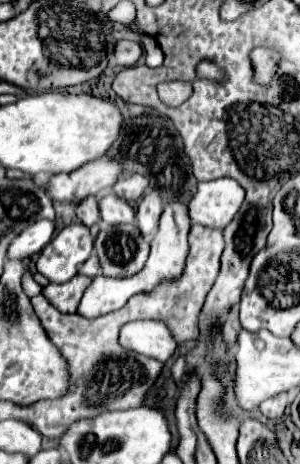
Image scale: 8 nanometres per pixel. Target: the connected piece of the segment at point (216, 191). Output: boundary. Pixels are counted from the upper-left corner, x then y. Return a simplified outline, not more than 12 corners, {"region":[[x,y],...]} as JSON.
{"region":[[234,178],[200,182],[192,222],[224,230],[246,192]]}

